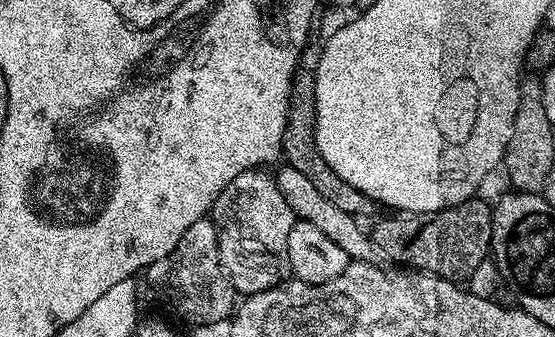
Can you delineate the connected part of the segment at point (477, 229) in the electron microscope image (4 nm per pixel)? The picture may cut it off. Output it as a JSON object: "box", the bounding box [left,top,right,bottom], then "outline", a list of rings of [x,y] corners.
{"box":[370,199,492,282],"outline":[[[480,199],[463,200],[461,204],[437,212],[388,214],[385,220],[378,221],[370,228],[373,249],[396,264],[405,264],[408,267],[405,269],[419,270],[421,273],[441,276],[444,280],[453,282],[467,282],[474,274],[474,270],[478,270],[478,262],[489,259],[492,247],[492,210],[489,201]]]}

